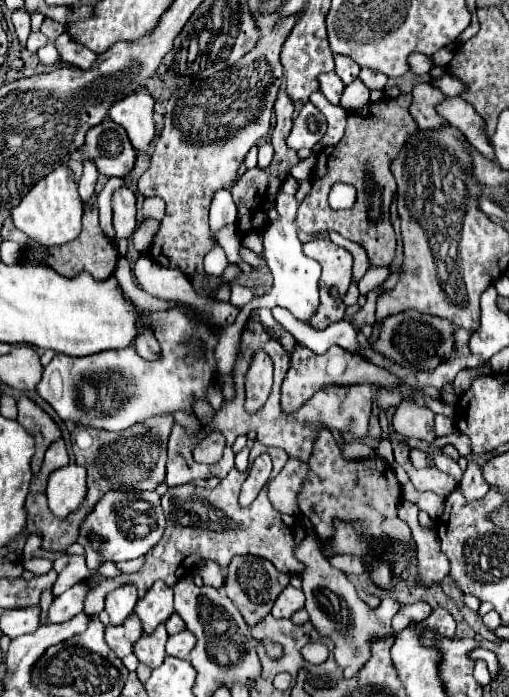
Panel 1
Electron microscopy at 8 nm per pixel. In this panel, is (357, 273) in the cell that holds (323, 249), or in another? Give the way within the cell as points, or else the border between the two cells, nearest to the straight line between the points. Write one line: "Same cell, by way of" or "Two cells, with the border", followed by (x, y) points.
Two cells, with the border (329, 239), (333, 244), (348, 250), (353, 256), (351, 283)

